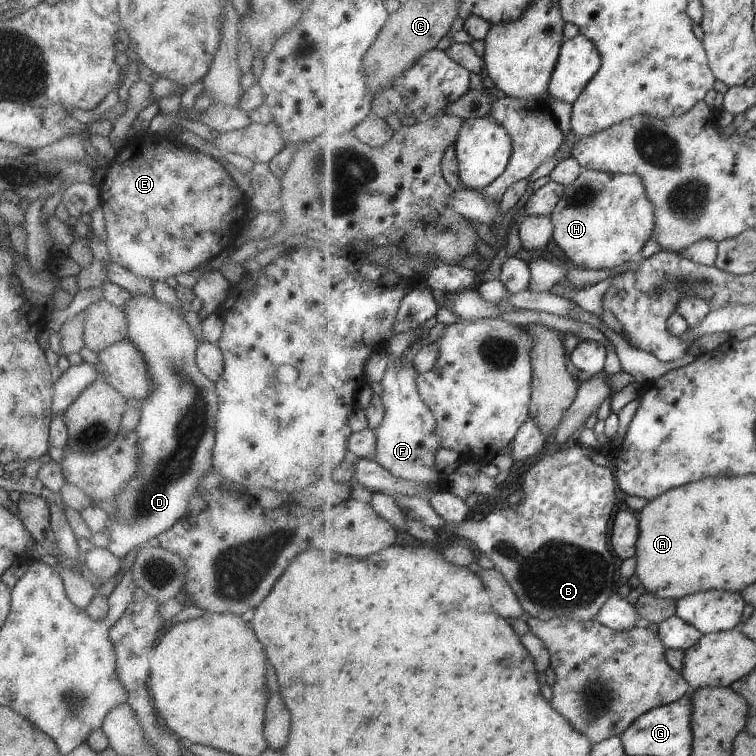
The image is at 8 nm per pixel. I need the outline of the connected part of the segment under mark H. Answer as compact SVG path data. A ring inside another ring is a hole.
M586 169L574 184L566 186L564 197L552 214L555 224L554 238L566 257L576 265L592 270L614 269L639 257L648 240L656 234L658 217L658 208L648 196L647 183L640 174L615 174Z

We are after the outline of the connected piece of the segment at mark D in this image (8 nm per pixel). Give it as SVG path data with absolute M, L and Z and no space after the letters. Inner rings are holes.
M132 294L130 301L123 307L128 324L128 340L140 350L144 364L148 368L148 376L154 384L148 398L142 400L140 422L136 426L136 446L140 454L140 468L134 478L114 496L115 514L108 515L103 530L109 537L107 550L123 560L124 557L138 546L145 546L152 538L156 538L169 530L188 514L188 500L195 492L201 490L200 482L212 472L212 452L215 446L216 418L218 402L216 383L200 372L196 363L196 352L199 342L189 324L174 306L158 302L154 296Z

